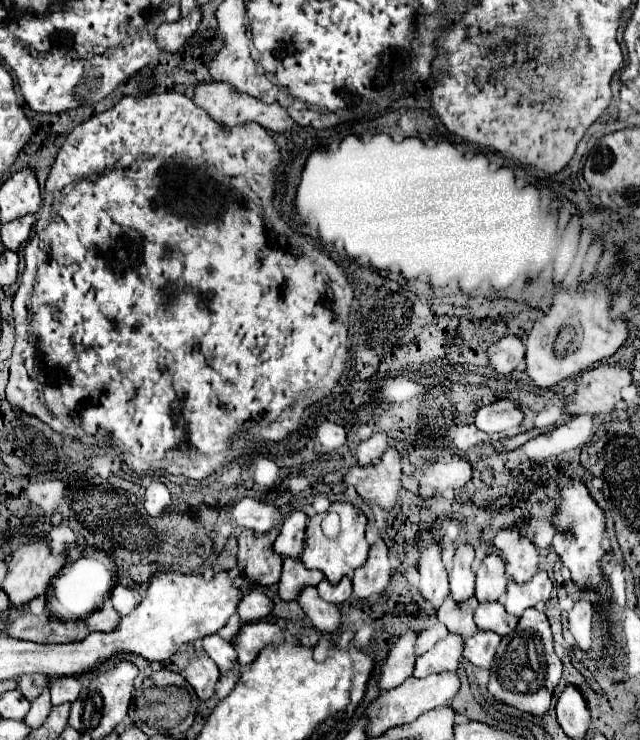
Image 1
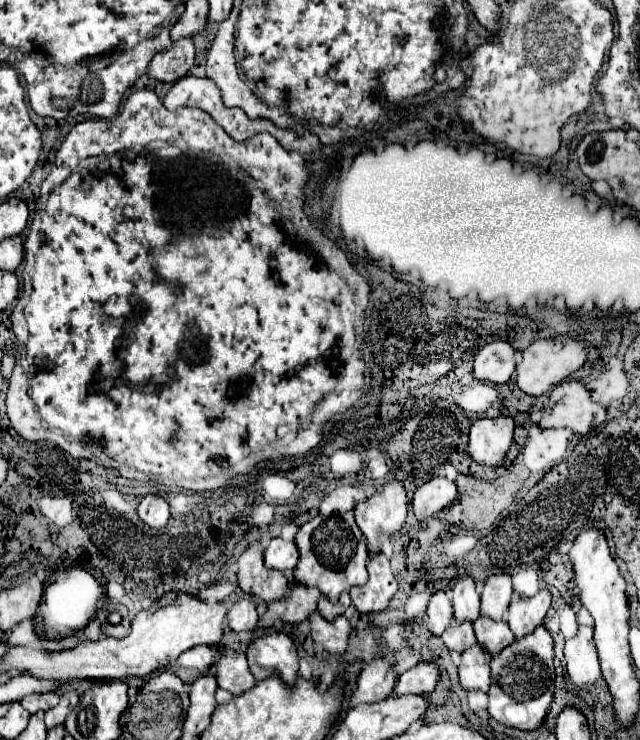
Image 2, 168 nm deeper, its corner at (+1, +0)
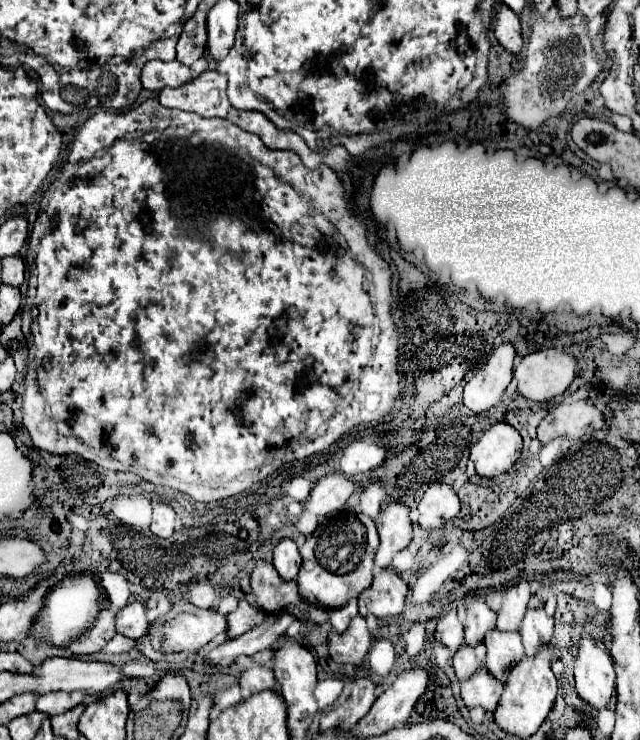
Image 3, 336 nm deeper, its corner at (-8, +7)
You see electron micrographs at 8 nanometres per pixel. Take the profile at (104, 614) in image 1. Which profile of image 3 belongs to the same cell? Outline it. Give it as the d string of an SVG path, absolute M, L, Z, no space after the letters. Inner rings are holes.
M129 603L117 613L117 633L121 633L127 639L141 639L149 629L145 607L141 603Z

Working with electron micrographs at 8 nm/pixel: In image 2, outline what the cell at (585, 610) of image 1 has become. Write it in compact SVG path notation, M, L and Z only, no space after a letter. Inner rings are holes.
M580 626L578 634L566 642L564 648L568 678L588 690L600 678L600 664L592 640L592 626Z

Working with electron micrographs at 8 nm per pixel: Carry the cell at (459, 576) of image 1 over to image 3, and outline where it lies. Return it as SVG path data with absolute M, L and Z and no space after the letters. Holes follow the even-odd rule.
M467 595L467 627L465 627L465 643L479 645L485 639L489 629L495 629L495 613L487 607L481 595Z

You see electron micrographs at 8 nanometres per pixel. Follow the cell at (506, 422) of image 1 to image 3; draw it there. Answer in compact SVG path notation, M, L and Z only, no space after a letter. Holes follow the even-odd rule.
M495 423L483 433L479 443L471 447L469 459L475 463L477 475L483 479L497 477L511 469L523 449L521 435L509 423Z

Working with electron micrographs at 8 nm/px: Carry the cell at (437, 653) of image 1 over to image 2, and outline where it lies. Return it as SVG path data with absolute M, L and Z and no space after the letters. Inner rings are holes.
M420 662L418 666L400 674L400 680L392 694L412 694L412 692L432 692L440 678L440 668L434 662Z

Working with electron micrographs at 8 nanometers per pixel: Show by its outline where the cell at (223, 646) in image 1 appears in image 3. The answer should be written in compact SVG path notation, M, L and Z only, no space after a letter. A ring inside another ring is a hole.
M253 665L251 669L247 669L241 679L241 697L243 699L249 699L251 695L259 693L259 691L279 691L277 689L277 681L275 681L275 675L271 669L263 667L263 665Z

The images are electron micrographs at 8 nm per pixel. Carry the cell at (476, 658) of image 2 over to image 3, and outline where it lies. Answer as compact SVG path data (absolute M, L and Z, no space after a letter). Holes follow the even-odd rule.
M477 671L471 679L461 681L461 697L467 709L483 707L485 711L493 713L501 691L503 685L497 679L493 679L487 671Z

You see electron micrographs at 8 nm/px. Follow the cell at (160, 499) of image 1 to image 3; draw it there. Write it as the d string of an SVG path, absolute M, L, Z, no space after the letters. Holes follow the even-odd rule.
M157 501L153 505L153 523L151 523L151 531L157 535L157 537L171 537L173 531L175 531L175 511L171 505L163 503L163 501Z

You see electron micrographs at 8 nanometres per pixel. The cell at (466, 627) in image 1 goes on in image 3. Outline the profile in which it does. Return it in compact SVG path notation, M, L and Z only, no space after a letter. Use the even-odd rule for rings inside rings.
M461 645L461 649L453 657L453 669L457 681L465 681L473 677L473 673L481 671L485 667L483 661L485 661L485 645L477 645L477 647Z

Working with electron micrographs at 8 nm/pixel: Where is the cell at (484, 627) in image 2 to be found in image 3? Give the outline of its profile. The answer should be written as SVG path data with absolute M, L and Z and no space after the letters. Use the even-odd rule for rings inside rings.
M493 629L485 637L485 647L487 647L487 671L501 683L507 681L509 669L517 665L521 657L525 657L519 633L505 633Z

